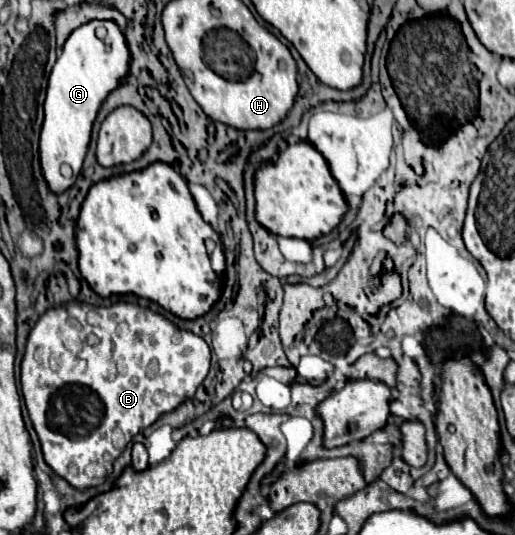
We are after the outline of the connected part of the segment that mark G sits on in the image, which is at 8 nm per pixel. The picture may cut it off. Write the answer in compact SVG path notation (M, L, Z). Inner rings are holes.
M94 19L80 25L66 39L60 57L50 73L48 93L44 101L44 125L40 131L40 163L44 179L52 191L66 191L78 177L90 143L92 123L104 99L122 85L130 71L132 55L126 35L112 19ZM62 165L70 165L72 175L62 175Z

